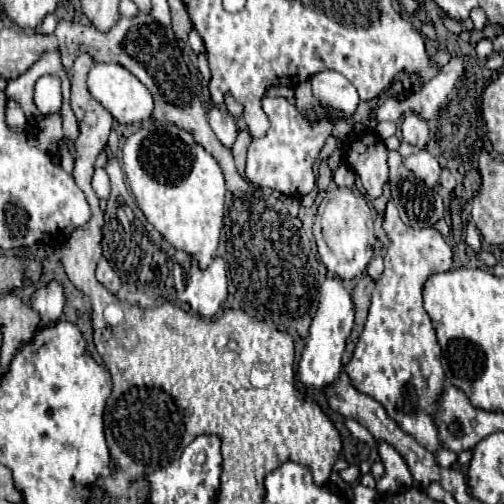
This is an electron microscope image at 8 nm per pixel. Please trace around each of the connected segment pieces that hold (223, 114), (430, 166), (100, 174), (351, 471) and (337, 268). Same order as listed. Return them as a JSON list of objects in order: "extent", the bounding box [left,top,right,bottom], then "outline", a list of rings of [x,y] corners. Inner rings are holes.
[{"extent":[207,106,237,148],"outline":[[[211,106],[207,112],[207,118],[209,118],[209,124],[211,124],[213,132],[217,134],[217,138],[227,148],[231,148],[231,144],[235,142],[235,136],[237,136],[235,118],[223,106]]]},{"extent":[405,150,439,186],"outline":[[[419,150],[411,156],[405,158],[405,166],[421,180],[425,180],[425,184],[435,186],[439,180],[439,162],[435,156],[431,156],[427,150]]]},{"extent":[93,170,111,198],"outline":[[[97,170],[93,174],[93,190],[99,198],[109,198],[111,192],[111,184],[109,184],[109,176],[105,174],[105,170]]]},{"extent":[339,464,361,484],"outline":[[[351,464],[351,466],[347,466],[345,470],[341,470],[339,476],[341,476],[343,482],[347,482],[347,484],[355,484],[355,482],[359,480],[361,472],[359,472],[359,466],[357,466],[357,464]]]},{"extent":[317,188,377,280],"outline":[[[348,188],[343,194],[339,194],[327,202],[323,218],[321,218],[321,228],[317,228],[317,248],[319,248],[319,258],[325,262],[325,266],[331,274],[339,276],[341,280],[351,280],[365,272],[367,262],[373,257],[377,240],[373,223],[374,216],[367,201],[355,189]]]}]

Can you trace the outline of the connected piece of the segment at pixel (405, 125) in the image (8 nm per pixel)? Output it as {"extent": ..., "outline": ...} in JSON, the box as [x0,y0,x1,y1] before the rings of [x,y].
{"extent":[401,116,429,148],"outline":[[[405,116],[401,122],[401,130],[405,142],[413,144],[415,148],[425,148],[429,140],[429,128],[421,116]]]}

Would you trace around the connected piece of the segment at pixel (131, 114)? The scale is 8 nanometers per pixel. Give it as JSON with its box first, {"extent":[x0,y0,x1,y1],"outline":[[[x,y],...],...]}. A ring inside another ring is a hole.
{"extent":[87,62,151,124],"outline":[[[115,62],[95,64],[89,72],[87,86],[89,92],[95,96],[95,100],[99,100],[119,124],[139,124],[151,118],[151,92],[121,64]]]}

